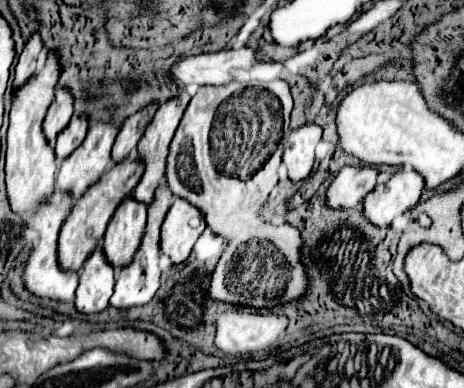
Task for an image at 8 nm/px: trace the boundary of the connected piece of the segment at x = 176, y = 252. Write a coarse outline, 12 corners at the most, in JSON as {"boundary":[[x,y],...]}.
{"boundary":[[176,198],[162,222],[162,254],[174,266],[190,256],[206,224]]}

